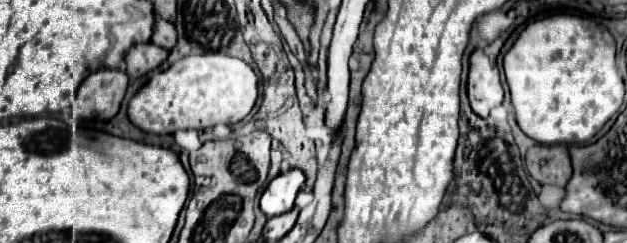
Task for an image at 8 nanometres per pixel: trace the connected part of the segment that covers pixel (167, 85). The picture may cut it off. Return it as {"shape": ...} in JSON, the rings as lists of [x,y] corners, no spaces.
{"shape":[[[202,54],[182,58],[168,70],[156,72],[128,104],[134,126],[150,134],[174,134],[178,130],[210,130],[216,124],[238,124],[258,100],[258,76],[240,58],[226,54]]]}

